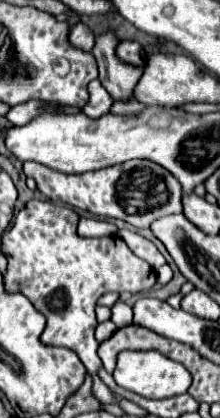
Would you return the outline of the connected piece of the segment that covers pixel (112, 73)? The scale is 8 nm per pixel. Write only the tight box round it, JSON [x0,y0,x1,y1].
[92,33,142,101]

